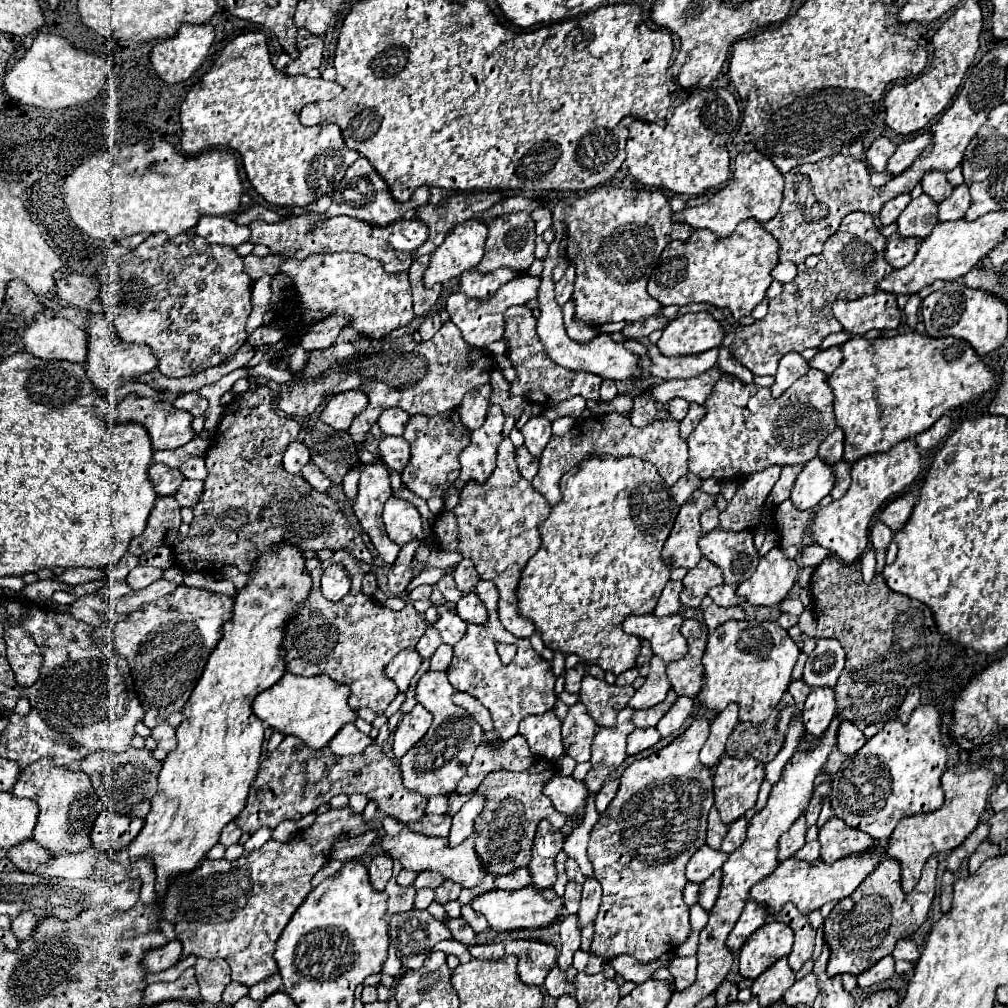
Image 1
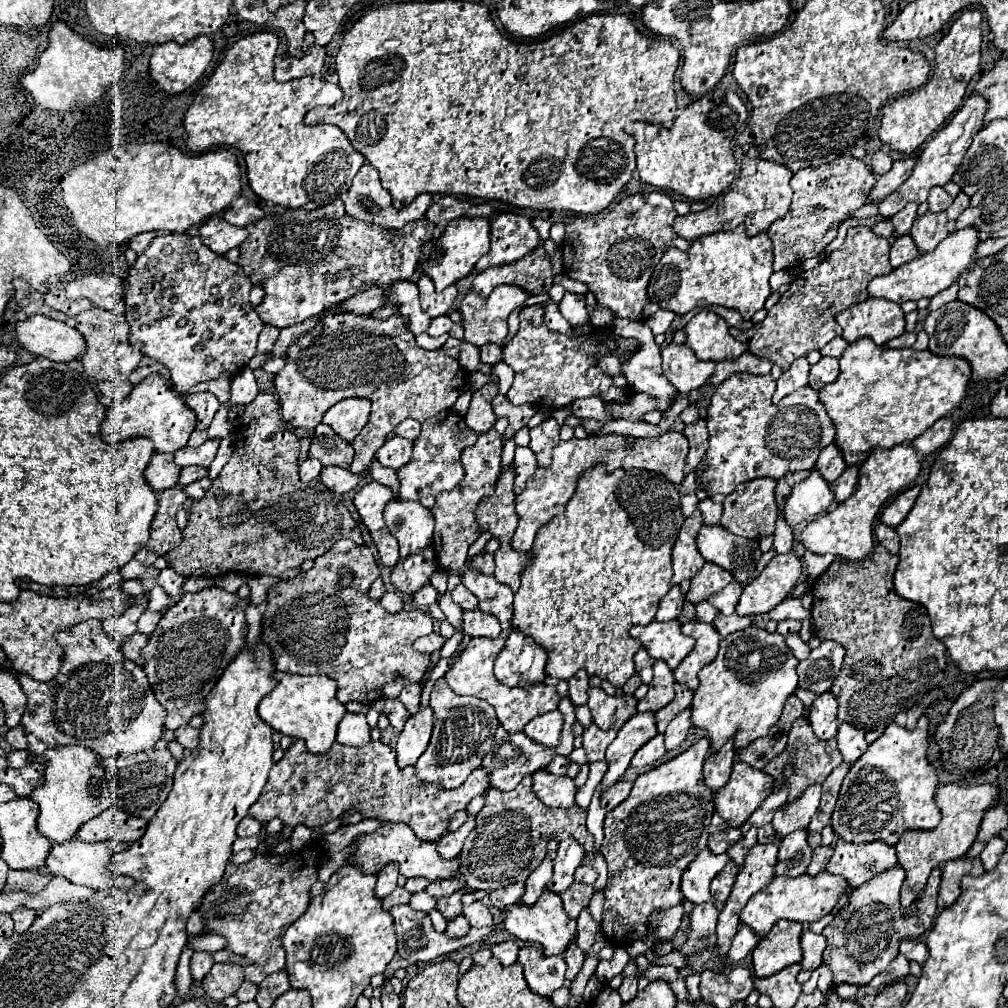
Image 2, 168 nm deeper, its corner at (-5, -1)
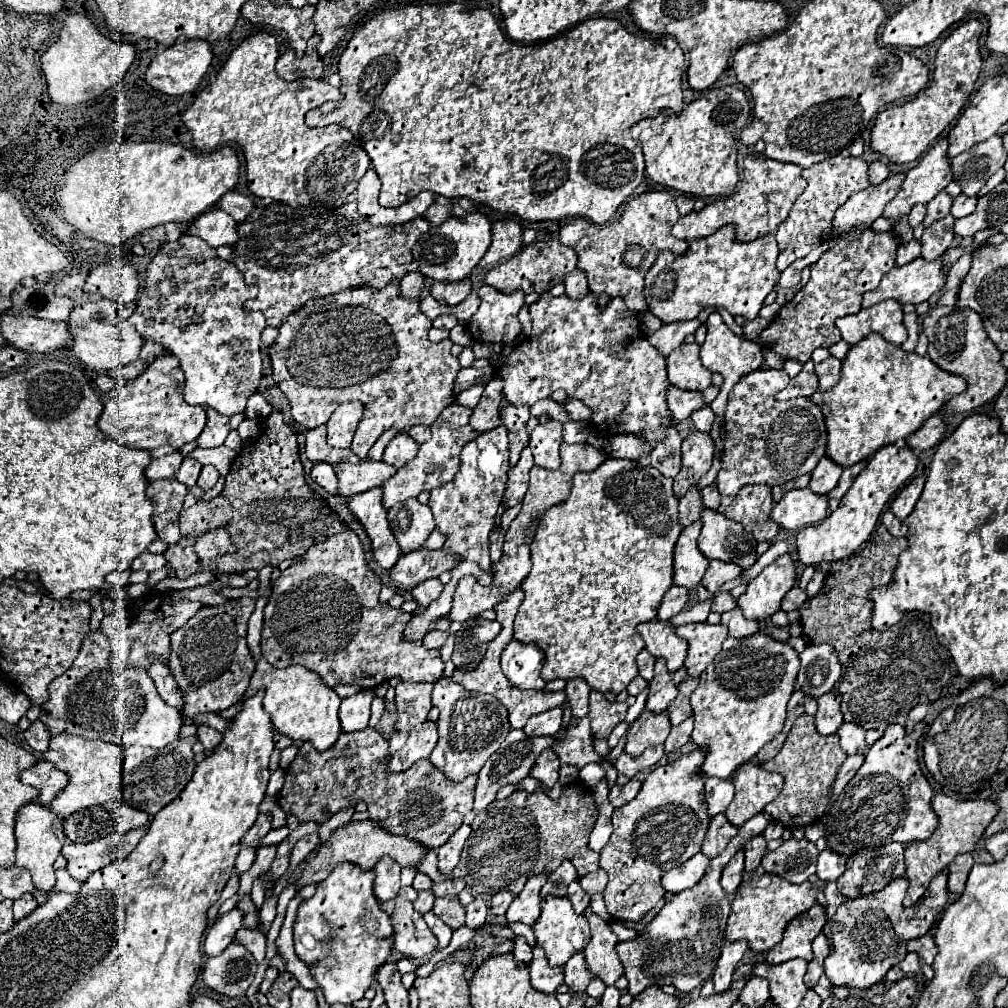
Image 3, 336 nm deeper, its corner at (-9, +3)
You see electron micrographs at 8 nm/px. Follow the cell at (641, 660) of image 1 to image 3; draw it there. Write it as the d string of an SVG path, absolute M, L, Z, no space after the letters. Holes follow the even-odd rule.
M642 649L638 653L638 669L640 669L640 677L644 677L646 681L652 681L652 675L654 675L654 657Z

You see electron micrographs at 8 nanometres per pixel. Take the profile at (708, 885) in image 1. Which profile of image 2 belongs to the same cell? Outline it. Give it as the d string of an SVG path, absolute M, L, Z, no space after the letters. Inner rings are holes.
M730 861L730 863L722 869L722 873L720 873L718 877L714 877L714 881L712 881L712 885L710 885L710 893L712 893L714 901L724 903L724 901L728 899L730 889L732 889L734 879L736 879L736 873L738 873L738 867L736 867L736 863Z

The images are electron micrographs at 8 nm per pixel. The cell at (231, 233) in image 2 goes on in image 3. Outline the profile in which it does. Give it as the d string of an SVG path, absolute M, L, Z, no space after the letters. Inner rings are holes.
M210 209L196 217L186 229L186 233L204 239L214 249L222 245L234 245L238 239L236 221L220 209Z

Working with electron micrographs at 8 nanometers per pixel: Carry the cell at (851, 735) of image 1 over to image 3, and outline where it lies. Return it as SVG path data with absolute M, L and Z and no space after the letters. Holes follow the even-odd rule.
M842 723L838 729L838 737L840 737L840 745L848 755L854 753L864 753L866 749L866 741L864 741L864 729L858 727L856 723Z

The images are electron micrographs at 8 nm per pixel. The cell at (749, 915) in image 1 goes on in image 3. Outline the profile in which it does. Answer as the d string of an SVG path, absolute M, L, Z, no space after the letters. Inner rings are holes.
M736 941L736 943L724 943L722 947L722 955L718 959L718 965L716 965L716 977L712 975L712 981L714 981L714 991L726 991L730 989L730 983L732 983L732 973L736 971L738 967L738 961L742 959L742 955L746 953L748 949L748 943L744 941Z

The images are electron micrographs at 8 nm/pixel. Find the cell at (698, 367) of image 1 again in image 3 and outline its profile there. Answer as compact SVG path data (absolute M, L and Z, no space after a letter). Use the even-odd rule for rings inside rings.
M682 343L668 355L668 381L684 391L704 391L712 383L712 373L700 363L698 343Z

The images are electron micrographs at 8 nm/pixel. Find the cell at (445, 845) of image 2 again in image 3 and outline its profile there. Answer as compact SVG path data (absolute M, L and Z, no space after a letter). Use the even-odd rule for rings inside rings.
M462 825L440 849L438 849L438 871L442 875L448 875L452 873L452 869L458 865L458 859L460 859L460 851L464 847L464 841L468 839L470 835L470 825Z

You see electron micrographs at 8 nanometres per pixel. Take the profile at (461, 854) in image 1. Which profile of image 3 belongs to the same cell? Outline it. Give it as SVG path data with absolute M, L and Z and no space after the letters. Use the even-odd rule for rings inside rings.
M370 819L362 821L362 823L350 821L350 823L340 825L336 831L332 831L330 839L318 847L318 851L314 853L314 857L310 861L306 861L306 867L298 875L296 885L304 887L304 885L324 881L326 875L330 875L330 871L336 867L336 863L348 861L348 863L358 865L362 871L370 871L380 857L388 855L394 861L398 861L402 867L414 867L424 857L424 853L426 853L426 849L420 847L418 843L412 843L412 839L404 839L402 835L388 835L388 831L380 831L380 827L376 827Z

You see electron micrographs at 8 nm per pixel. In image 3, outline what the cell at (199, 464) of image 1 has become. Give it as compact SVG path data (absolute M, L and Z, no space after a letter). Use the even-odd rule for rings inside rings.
M184 457L180 469L176 471L176 479L178 479L180 483L184 483L188 489L192 489L192 487L196 485L196 481L198 481L200 469L202 469L202 465L200 465L196 459L192 459L192 457Z

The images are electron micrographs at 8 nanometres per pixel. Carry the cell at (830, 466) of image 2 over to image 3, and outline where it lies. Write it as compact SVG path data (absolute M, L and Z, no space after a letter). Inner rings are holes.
M826 457L820 459L820 463L816 465L816 469L812 471L810 489L816 495L828 495L836 487L836 483L840 479L840 473L842 473L842 469L834 461L828 461Z

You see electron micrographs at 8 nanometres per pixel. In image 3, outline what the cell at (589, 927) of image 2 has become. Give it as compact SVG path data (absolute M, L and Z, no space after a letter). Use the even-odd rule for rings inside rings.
M584 911L590 929L592 929L592 939L588 947L584 949L584 959L586 959L586 969L600 979L606 985L614 985L622 971L620 971L620 959L616 955L616 945L618 937L612 933L610 925L598 917L592 911Z

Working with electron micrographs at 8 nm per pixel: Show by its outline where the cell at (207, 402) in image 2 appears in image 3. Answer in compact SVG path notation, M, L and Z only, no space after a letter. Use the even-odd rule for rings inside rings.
M206 409L206 413L208 413L208 423L206 423L204 431L200 433L200 437L196 439L196 443L198 443L198 447L204 447L204 449L220 447L224 443L226 435L230 433L230 419L212 409Z

